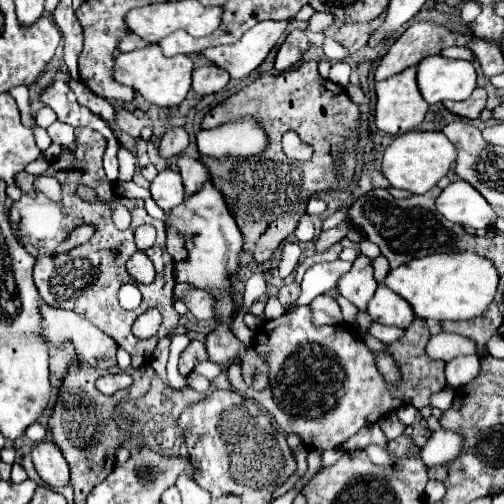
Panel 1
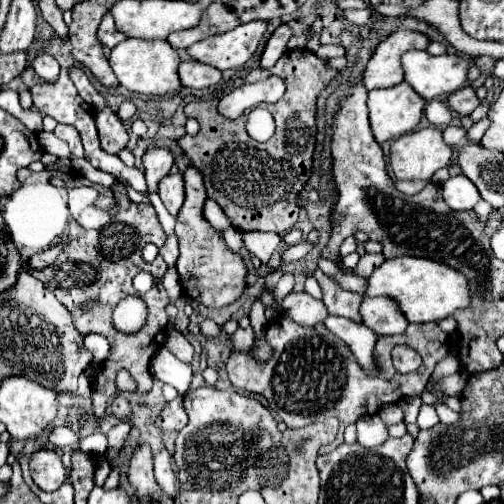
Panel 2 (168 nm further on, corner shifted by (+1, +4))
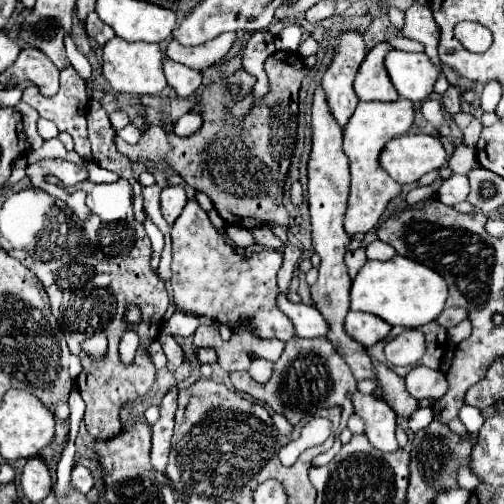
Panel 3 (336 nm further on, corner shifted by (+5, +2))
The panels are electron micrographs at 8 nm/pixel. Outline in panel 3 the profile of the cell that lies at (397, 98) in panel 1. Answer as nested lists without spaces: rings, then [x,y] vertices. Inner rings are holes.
[[[397,99],[393,103],[359,103],[347,127],[343,131],[343,151],[349,159],[351,169],[351,185],[349,185],[349,199],[347,199],[347,213],[343,215],[343,227],[349,235],[367,233],[377,225],[383,211],[387,209],[389,201],[393,201],[401,193],[401,185],[387,177],[385,171],[377,167],[379,153],[383,143],[391,141],[393,137],[405,135],[413,123],[413,103],[407,99]]]

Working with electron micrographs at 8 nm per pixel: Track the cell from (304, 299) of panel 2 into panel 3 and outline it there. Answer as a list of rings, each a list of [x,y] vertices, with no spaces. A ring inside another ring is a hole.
[[[193,199],[185,205],[183,213],[171,227],[171,243],[173,243],[173,275],[171,275],[171,289],[173,289],[173,301],[179,311],[193,313],[193,315],[205,315],[215,319],[219,325],[227,325],[231,331],[241,329],[243,325],[249,327],[257,337],[261,339],[281,339],[287,341],[293,337],[293,325],[279,311],[276,297],[279,294],[277,286],[277,273],[283,263],[283,253],[275,249],[265,249],[261,253],[253,255],[239,255],[229,243],[225,243],[225,237],[213,227],[207,213],[199,207],[199,203]]]

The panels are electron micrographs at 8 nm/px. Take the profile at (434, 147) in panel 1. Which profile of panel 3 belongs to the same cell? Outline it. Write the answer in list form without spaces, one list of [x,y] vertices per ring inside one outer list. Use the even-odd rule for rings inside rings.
[[[401,135],[391,139],[381,155],[379,165],[401,185],[419,181],[425,173],[445,163],[445,149],[433,135]]]

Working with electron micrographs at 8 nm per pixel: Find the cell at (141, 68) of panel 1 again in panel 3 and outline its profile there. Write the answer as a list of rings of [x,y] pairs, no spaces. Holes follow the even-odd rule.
[[[113,37],[103,45],[103,77],[119,93],[131,95],[155,95],[167,87],[161,71],[163,51],[155,43],[129,43],[121,37]]]

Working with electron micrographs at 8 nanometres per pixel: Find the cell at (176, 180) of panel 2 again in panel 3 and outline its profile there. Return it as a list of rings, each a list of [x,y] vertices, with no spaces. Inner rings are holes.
[[[171,185],[161,191],[161,211],[169,225],[175,223],[185,205],[187,205],[187,195],[181,185]]]

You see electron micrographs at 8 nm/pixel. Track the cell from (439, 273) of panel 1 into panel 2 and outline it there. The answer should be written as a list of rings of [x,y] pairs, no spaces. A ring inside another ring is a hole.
[[[397,257],[385,261],[381,267],[373,271],[369,277],[369,287],[365,295],[377,297],[387,295],[395,299],[405,313],[407,321],[411,323],[427,323],[427,321],[441,321],[453,315],[457,309],[463,309],[471,301],[471,289],[467,289],[467,277],[457,269],[431,261],[427,257]]]

